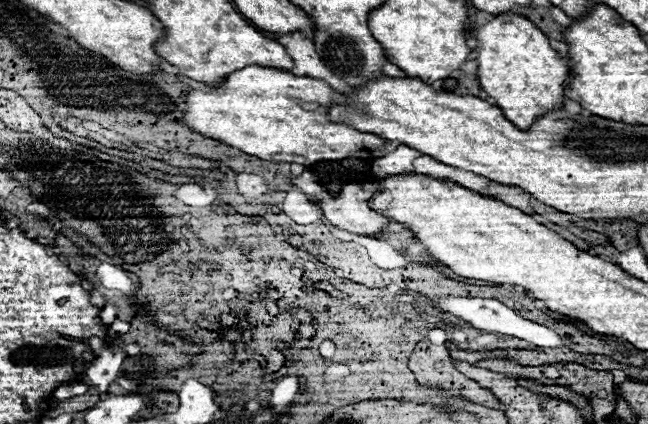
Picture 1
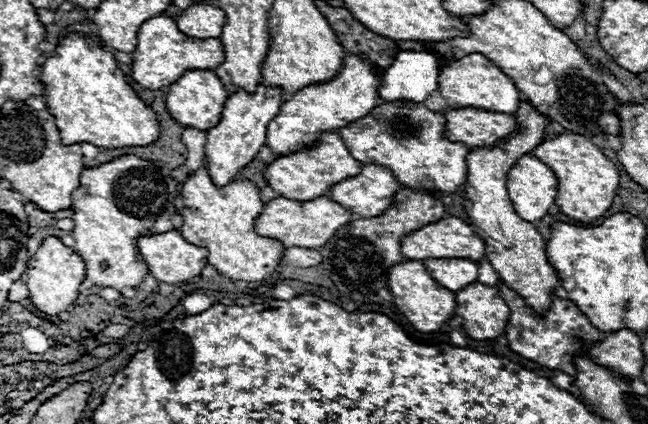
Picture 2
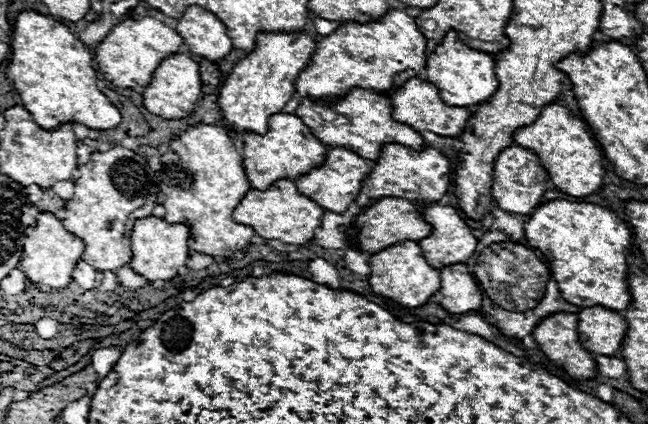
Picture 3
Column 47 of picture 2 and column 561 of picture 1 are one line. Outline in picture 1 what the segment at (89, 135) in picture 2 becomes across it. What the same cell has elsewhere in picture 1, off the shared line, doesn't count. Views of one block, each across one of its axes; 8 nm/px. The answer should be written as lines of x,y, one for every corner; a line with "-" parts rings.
504,12
468,32
472,50
478,62
480,88
496,100
504,116
522,130
528,130
534,120
550,110
558,110
564,102
564,82
570,74
568,62
550,48
550,40
536,24
520,14

